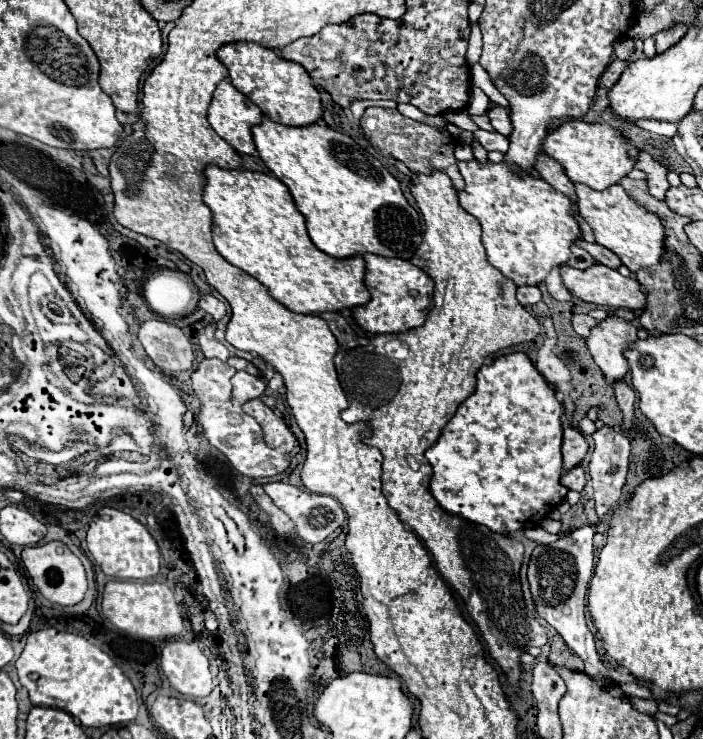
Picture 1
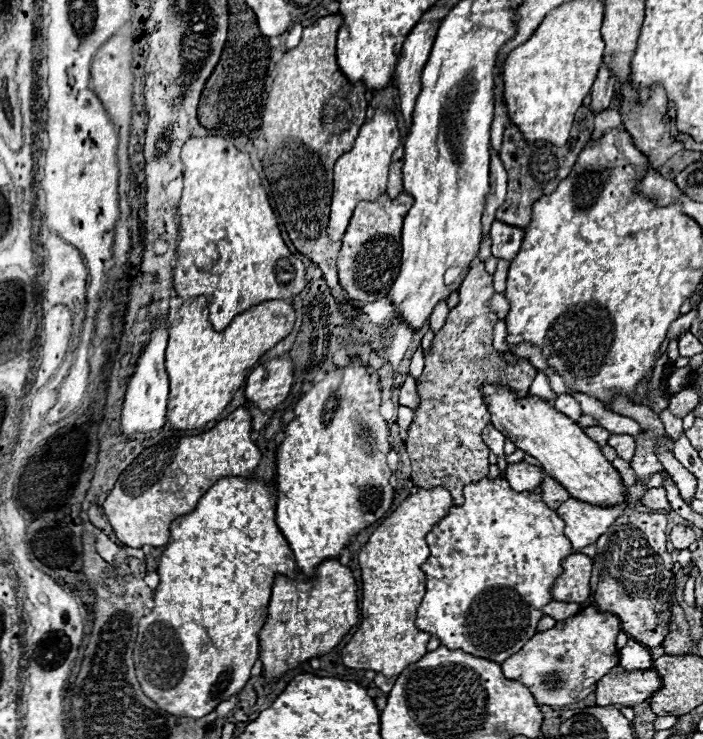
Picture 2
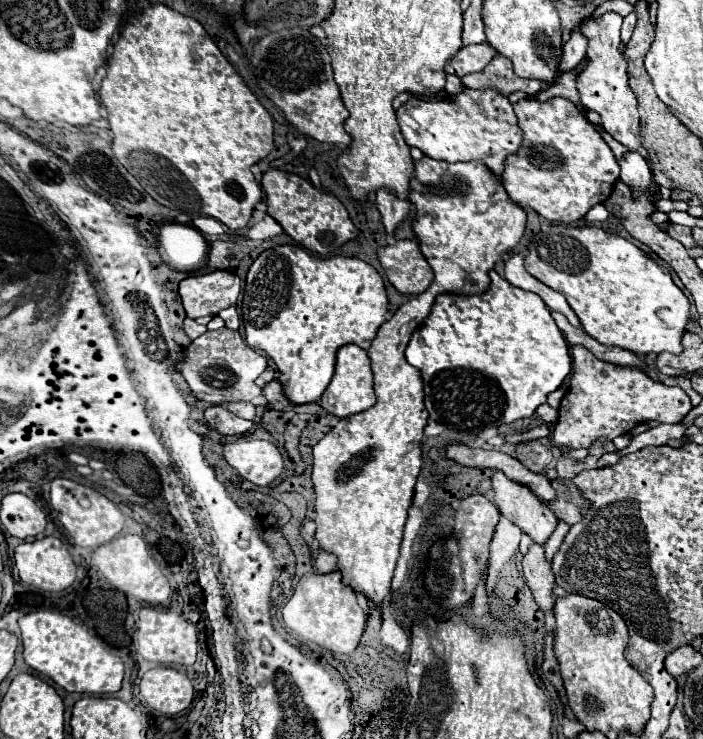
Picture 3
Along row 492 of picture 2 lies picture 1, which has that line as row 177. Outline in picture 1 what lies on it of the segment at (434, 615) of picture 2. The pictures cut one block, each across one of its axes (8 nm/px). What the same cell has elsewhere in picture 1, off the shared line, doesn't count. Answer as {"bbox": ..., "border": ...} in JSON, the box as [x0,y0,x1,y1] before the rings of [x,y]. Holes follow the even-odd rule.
{"bbox":[458,160,580,286],"border":[[[468,160],[468,162],[458,162],[458,168],[466,180],[464,190],[458,192],[460,204],[464,206],[466,212],[476,216],[478,222],[482,224],[482,244],[486,248],[488,262],[494,268],[498,268],[506,278],[514,280],[518,286],[524,286],[524,284],[536,286],[546,278],[550,268],[568,262],[570,246],[580,236],[580,228],[574,218],[576,214],[574,204],[566,194],[554,190],[548,182],[544,182],[540,176],[532,172],[530,174],[520,172],[518,168],[512,170],[510,164],[506,162],[494,164],[490,160],[488,162]]]}

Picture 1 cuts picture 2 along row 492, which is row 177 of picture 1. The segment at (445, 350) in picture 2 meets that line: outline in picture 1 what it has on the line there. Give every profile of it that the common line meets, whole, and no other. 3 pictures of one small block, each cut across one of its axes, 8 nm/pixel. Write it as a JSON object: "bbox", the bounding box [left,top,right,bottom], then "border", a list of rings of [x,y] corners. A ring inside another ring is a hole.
{"bbox":[360,108,464,190],"border":[[[368,108],[360,124],[372,146],[388,152],[396,160],[402,160],[412,172],[428,174],[434,170],[442,170],[452,178],[456,190],[464,188],[464,178],[460,176],[456,158],[454,158],[454,148],[458,142],[450,136],[448,130],[440,132],[438,128],[432,128],[432,126],[426,126],[426,124],[420,124],[416,120],[402,116],[398,110],[386,110],[386,108]]]}

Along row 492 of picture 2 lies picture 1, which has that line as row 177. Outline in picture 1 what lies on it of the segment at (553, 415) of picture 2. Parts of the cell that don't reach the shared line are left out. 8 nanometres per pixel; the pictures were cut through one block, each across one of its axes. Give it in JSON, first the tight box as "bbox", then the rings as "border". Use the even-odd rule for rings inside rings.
{"bbox":[542,120,638,190],"border":[[[570,120],[550,130],[542,150],[564,166],[572,182],[588,184],[594,190],[604,190],[620,182],[634,168],[638,154],[638,148],[630,140],[626,140],[622,130],[616,130],[606,122],[584,122],[584,120]]]}

